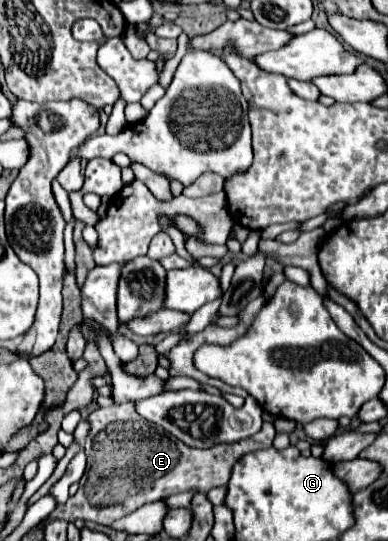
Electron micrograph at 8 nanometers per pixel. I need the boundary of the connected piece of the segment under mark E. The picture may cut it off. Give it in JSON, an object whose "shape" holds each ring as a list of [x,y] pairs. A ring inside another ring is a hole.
{"shape":[[[129,403],[99,407],[89,415],[89,419],[91,431],[83,441],[87,469],[79,481],[79,491],[65,503],[57,505],[49,519],[83,519],[95,521],[99,525],[111,525],[113,521],[129,515],[145,503],[191,489],[207,493],[213,487],[227,485],[231,467],[241,455],[247,451],[271,447],[275,437],[273,423],[263,423],[263,431],[251,439],[241,439],[237,443],[219,443],[209,449],[195,449],[165,431],[159,433],[155,429],[147,429],[147,421],[135,415],[135,409]]]}

